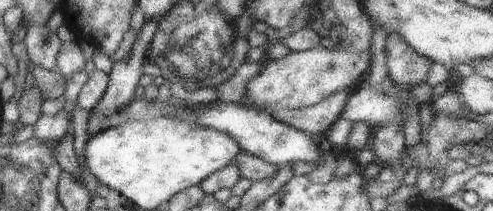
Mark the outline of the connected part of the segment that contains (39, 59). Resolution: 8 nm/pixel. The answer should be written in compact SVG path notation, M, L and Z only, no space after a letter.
M25 25L25 27L26 37L23 43L26 45L32 65L44 67L47 71L56 71L60 47L62 47L62 41L57 33L47 25L34 25L34 27Z

